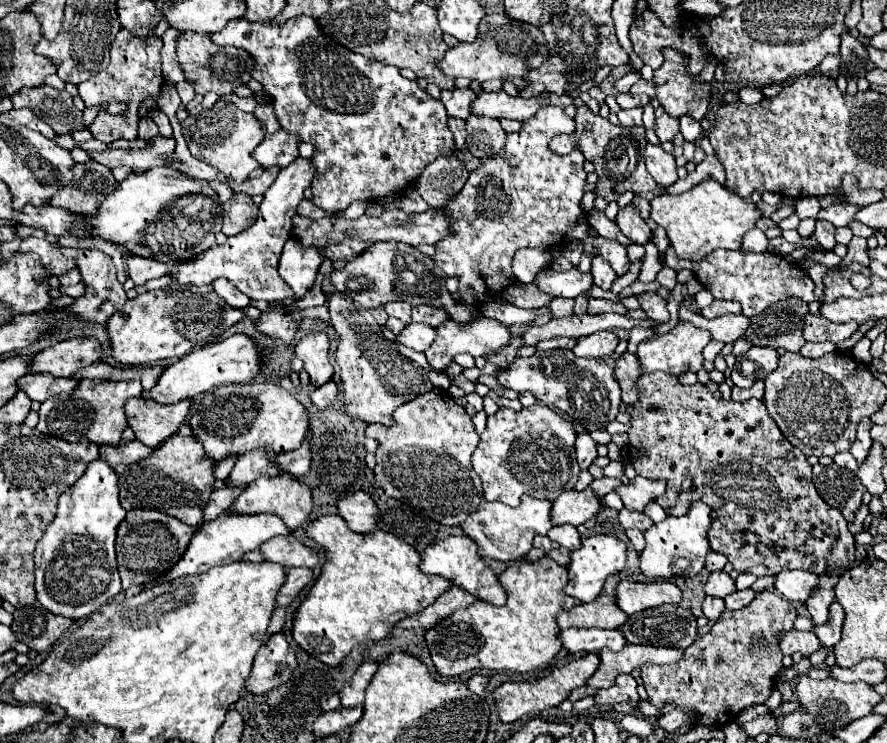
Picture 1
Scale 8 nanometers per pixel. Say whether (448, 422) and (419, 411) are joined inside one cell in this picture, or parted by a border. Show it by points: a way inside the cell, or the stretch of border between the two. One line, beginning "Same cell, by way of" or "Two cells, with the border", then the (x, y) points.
Same cell, by way of (427, 427)

